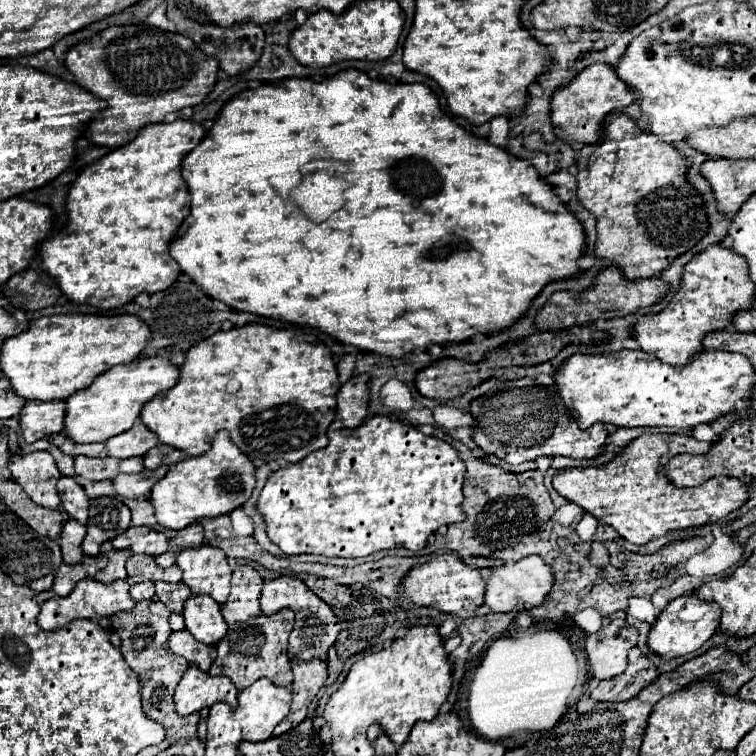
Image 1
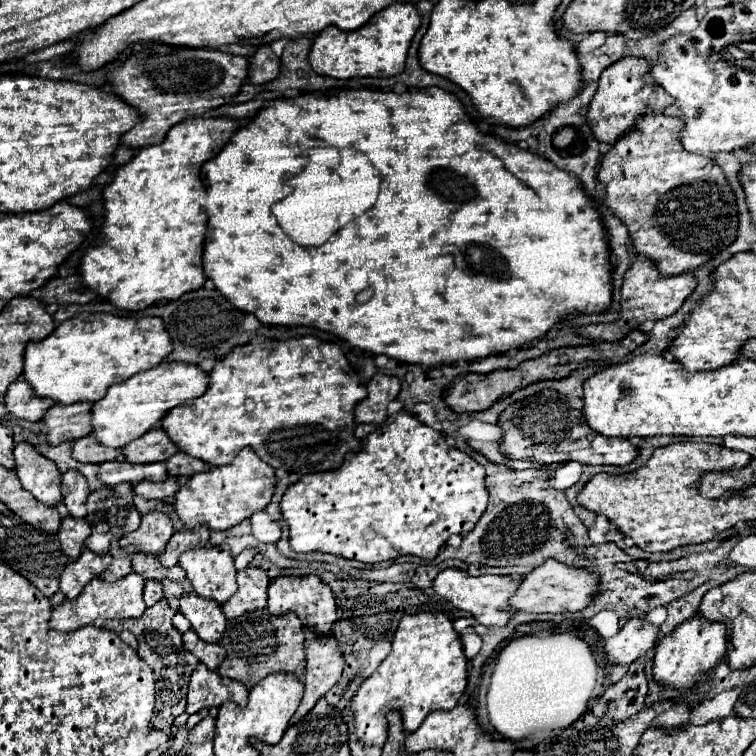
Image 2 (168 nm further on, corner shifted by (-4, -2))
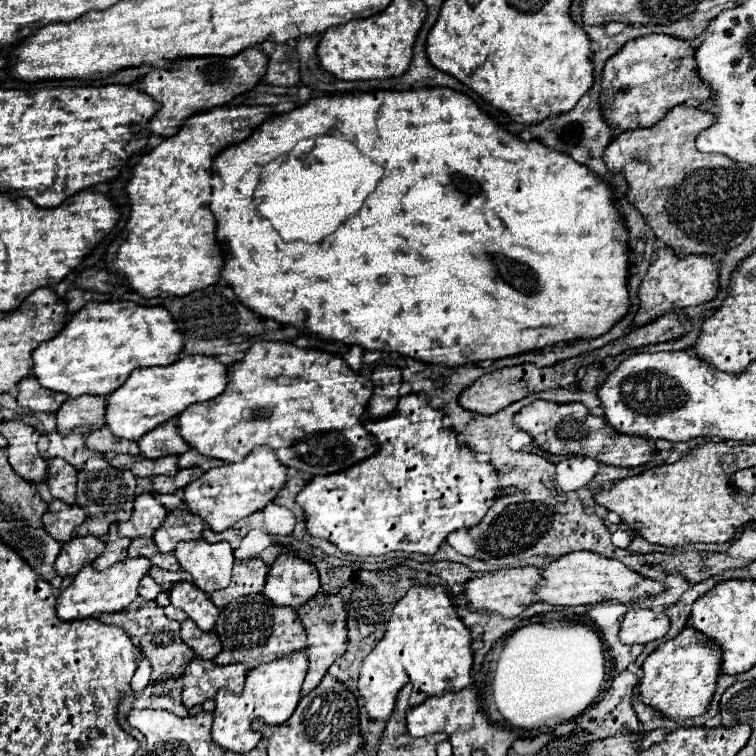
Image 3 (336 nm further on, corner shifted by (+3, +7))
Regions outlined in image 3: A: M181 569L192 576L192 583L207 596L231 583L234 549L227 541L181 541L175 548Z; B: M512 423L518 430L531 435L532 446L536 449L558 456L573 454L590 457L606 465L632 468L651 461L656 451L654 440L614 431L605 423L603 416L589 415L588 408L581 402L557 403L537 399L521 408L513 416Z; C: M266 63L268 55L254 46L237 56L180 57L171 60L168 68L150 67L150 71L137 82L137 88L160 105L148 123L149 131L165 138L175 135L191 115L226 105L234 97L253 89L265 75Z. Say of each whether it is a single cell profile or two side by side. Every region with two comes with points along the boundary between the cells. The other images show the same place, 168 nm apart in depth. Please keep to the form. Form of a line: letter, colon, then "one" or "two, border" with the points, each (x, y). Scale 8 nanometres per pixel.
A: one
B: one
C: one

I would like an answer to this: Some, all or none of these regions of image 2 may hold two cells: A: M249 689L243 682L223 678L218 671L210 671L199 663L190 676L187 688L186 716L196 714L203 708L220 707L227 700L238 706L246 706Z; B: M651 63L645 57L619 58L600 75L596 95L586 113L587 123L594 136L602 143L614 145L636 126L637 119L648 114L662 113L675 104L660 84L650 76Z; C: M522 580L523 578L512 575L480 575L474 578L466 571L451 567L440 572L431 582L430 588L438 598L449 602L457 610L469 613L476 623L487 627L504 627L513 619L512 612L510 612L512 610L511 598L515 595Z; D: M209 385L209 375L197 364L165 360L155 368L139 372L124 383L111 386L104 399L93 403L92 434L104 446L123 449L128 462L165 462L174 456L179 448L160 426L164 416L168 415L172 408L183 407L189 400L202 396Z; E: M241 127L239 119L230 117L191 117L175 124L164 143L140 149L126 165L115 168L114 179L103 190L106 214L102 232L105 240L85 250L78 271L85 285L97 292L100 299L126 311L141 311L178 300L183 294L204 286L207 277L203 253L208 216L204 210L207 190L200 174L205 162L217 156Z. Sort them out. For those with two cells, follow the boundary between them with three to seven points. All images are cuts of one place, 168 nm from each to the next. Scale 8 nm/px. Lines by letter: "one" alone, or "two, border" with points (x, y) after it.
A: one
B: one
C: one
D: two, border (159, 426), (153, 427), (144, 435), (133, 439), (122, 448)
E: one

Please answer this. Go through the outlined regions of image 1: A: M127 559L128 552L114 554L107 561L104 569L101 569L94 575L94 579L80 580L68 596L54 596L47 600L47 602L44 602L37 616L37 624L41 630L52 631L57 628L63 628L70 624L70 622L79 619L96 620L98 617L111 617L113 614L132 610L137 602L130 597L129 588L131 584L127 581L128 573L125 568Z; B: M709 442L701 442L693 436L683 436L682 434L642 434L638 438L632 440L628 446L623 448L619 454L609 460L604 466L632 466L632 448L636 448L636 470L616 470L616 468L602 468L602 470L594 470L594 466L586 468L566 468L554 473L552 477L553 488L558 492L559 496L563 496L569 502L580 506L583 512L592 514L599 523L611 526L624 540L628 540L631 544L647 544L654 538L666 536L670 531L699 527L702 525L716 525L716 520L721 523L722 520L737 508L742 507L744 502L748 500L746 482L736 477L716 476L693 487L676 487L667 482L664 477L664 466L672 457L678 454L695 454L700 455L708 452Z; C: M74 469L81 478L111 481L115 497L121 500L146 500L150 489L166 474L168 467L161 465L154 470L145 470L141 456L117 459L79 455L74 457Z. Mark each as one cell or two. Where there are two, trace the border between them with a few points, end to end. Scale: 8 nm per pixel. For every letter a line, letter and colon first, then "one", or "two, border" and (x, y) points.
A: two, border (94, 579), (103, 583), (119, 579), (126, 580)
B: one
C: two, border (143, 469), (137, 472), (120, 473), (111, 481)

